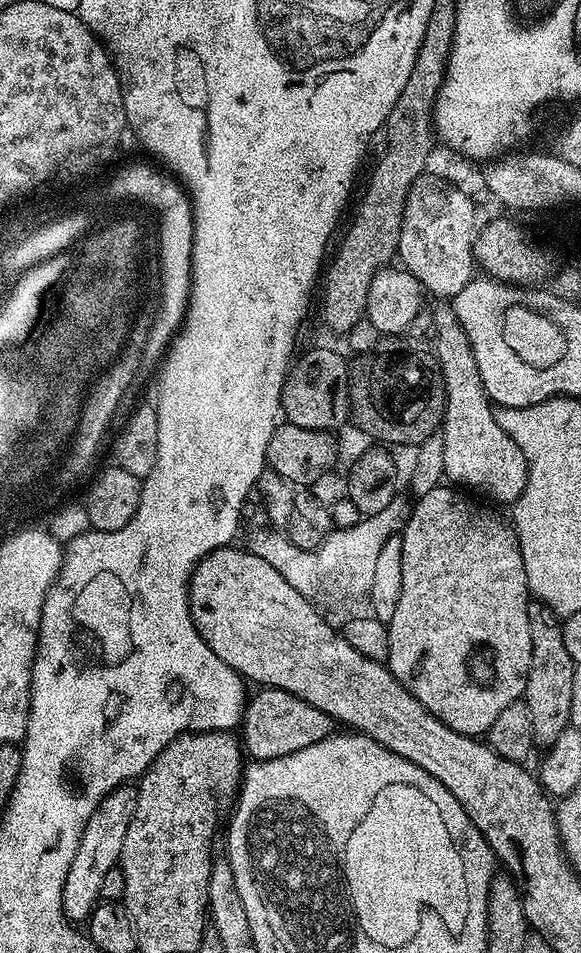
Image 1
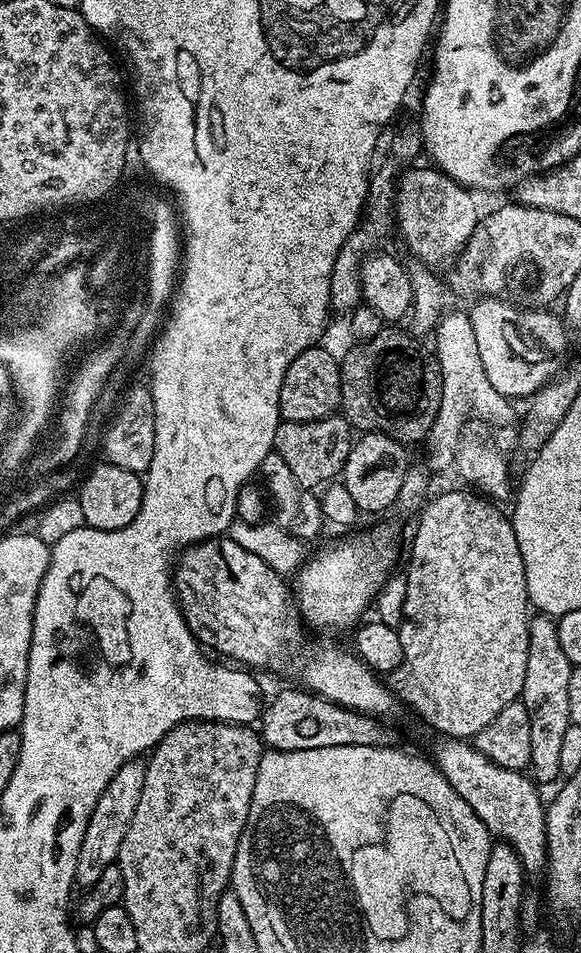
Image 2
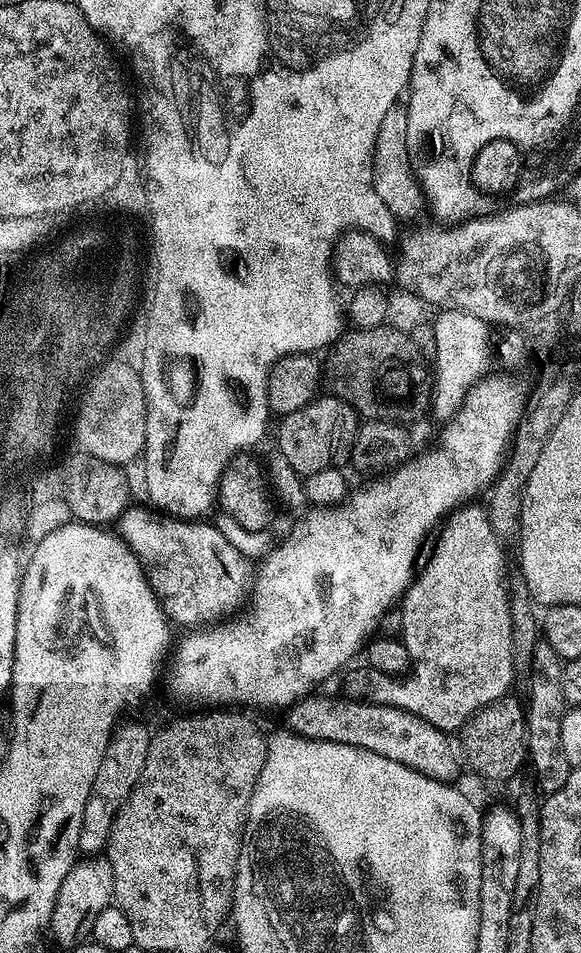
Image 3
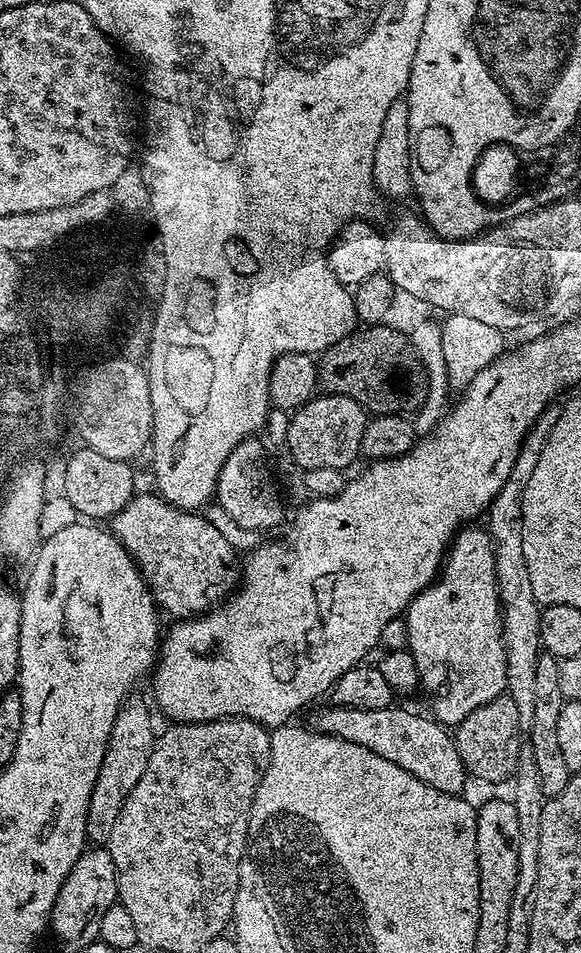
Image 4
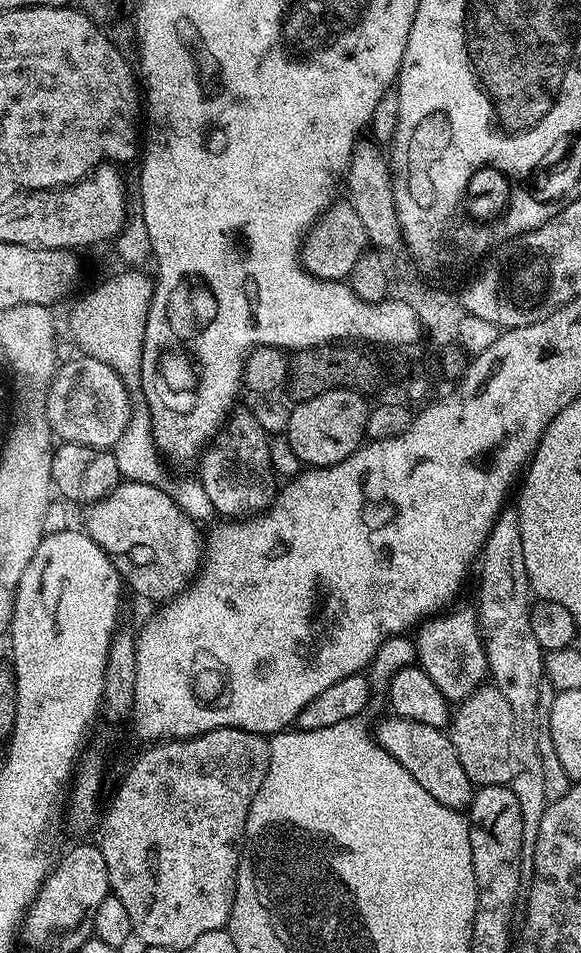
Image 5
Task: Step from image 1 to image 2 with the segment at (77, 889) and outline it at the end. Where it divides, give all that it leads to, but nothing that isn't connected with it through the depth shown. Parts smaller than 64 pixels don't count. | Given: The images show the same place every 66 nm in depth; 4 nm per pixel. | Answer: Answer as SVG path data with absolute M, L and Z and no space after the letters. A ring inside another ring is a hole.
M140 758L128 760L110 778L110 782L106 782L106 790L102 790L90 814L90 822L86 822L82 846L78 850L77 885L96 884L104 871L117 863L122 838L126 838L126 830L134 818L134 810L138 810L138 798L142 798L142 782L146 778L144 765L145 761Z

